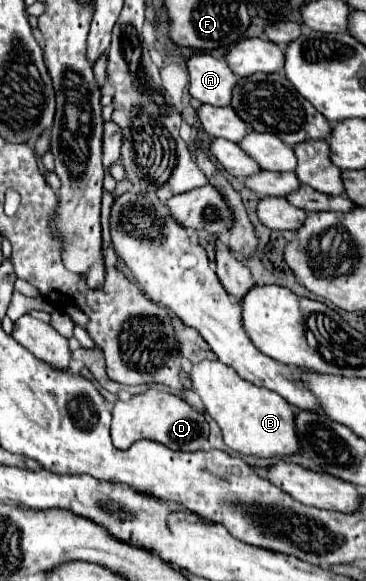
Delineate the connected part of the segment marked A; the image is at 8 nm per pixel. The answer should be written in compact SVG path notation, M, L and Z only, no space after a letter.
M199 52L185 60L189 72L189 94L197 102L213 106L229 106L231 90L237 84L237 76L231 72L225 60L217 60L211 54Z

